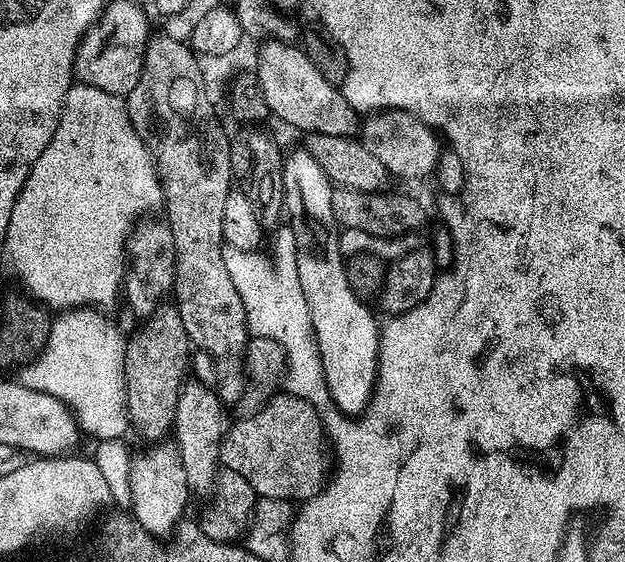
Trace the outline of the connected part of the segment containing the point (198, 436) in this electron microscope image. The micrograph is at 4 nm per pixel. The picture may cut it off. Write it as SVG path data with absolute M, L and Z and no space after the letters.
M196 381L185 382L180 388L180 396L178 397L178 409L176 410L176 422L174 424L174 446L180 452L180 460L182 461L182 469L186 473L186 481L188 482L188 490L193 496L207 496L209 492L215 488L216 476L221 470L220 462L220 443L224 439L226 430L226 422L224 423L225 406L220 402L220 396L216 394L209 386L201 385Z

